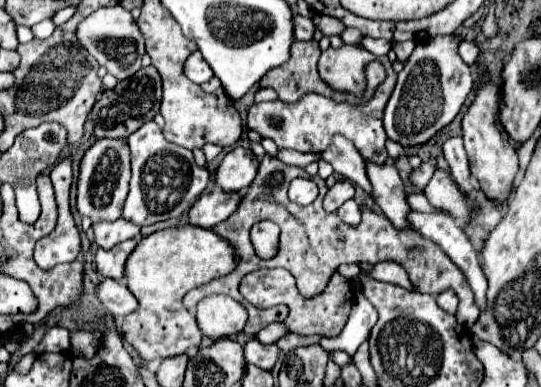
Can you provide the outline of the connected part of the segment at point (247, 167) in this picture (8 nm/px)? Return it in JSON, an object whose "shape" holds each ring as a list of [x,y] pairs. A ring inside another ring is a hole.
{"shape":[[[236,146],[230,150],[216,170],[216,184],[224,192],[246,190],[258,172],[258,158],[252,150]]]}

